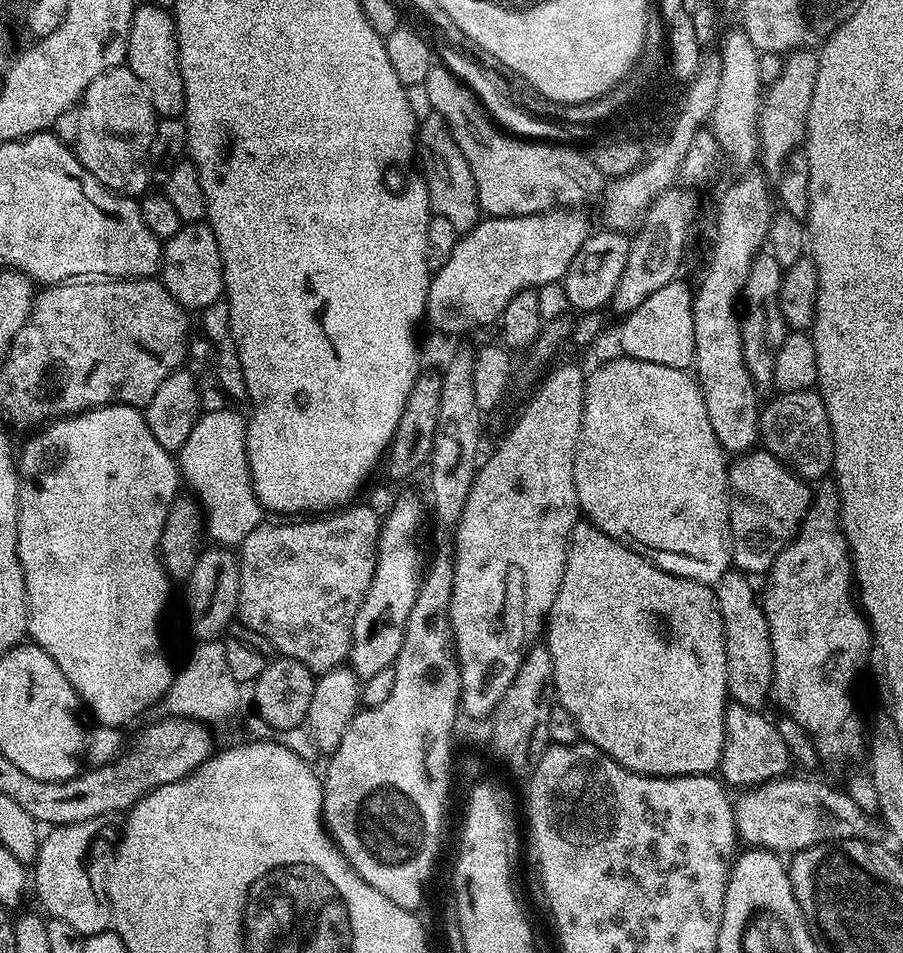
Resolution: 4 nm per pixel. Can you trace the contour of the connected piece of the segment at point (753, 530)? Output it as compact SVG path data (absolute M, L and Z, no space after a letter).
M750 450L737 455L728 469L728 530L732 541L732 564L744 574L767 574L780 551L800 531L813 495L813 485L797 476L781 457L771 451Z

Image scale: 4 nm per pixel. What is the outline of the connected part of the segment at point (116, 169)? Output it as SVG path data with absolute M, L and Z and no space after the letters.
M126 66L111 68L87 87L78 108L83 124L72 149L80 164L116 195L129 198L143 195L150 186L148 150L155 143L158 117L142 82Z

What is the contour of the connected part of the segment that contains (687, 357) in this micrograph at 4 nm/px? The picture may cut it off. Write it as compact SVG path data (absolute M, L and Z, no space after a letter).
M683 278L672 280L660 290L655 290L640 306L623 317L619 351L642 362L658 362L658 366L691 369L696 358L693 295L693 285L688 285Z

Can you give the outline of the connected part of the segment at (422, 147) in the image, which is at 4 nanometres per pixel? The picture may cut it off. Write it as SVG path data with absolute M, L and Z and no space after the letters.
M429 111L427 115L418 124L418 160L420 156L424 163L422 183L428 187L428 203L435 215L447 218L455 226L457 233L463 234L482 219L474 174L470 174L470 162L466 162L462 150L458 150L458 142L454 142L446 126L446 118L433 111Z

